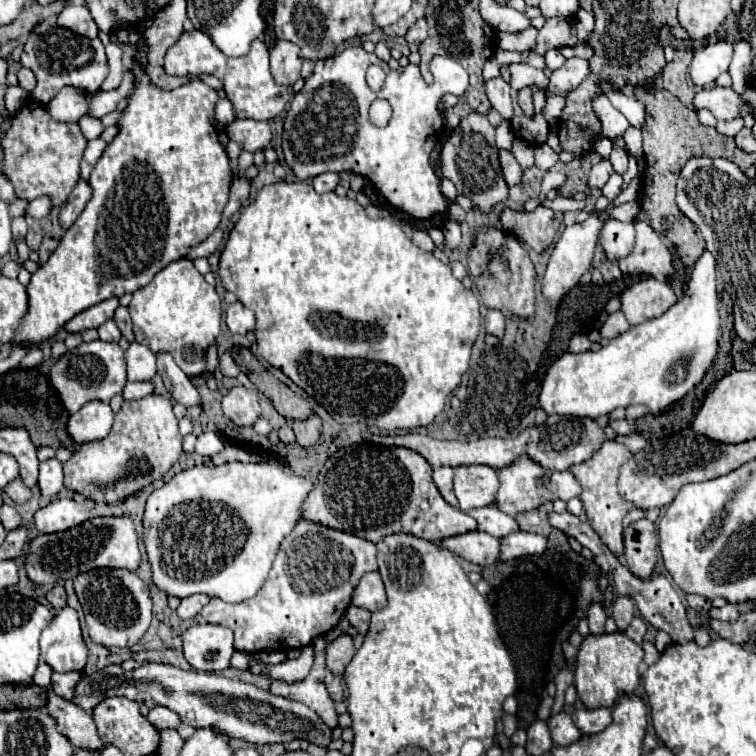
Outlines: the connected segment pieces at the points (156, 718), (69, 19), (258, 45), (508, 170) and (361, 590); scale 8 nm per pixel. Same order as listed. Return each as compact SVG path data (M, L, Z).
M160 705L149 710L147 720L153 726L157 726L159 730L163 730L163 728L177 728L181 724L181 718L173 710Z
M85 4L65 6L57 18L57 24L63 28L69 28L81 36L87 36L87 38L97 38L97 34L99 34L99 28Z
M183 32L181 40L169 48L165 54L165 72L177 74L177 76L199 76L203 72L217 76L227 92L227 98L233 102L237 118L253 118L253 120L271 120L277 114L283 112L283 108L289 102L289 88L283 84L277 84L269 72L269 50L261 40L255 40L251 44L249 54L241 58L229 58L221 50L215 48L211 38L201 32Z
M501 150L501 152L499 152L499 160L501 160L501 170L503 170L503 176L505 176L505 182L507 182L509 186L521 184L523 170L521 170L519 162L513 158L513 154L507 152L507 150Z
M367 572L361 582L357 584L355 592L353 592L353 606L365 608L369 612L381 610L387 604L387 594L385 594L385 586L381 580L379 572Z

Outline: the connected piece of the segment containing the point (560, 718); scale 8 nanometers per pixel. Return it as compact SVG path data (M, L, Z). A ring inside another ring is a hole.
M559 712L557 716L551 716L547 720L553 742L557 746L569 746L581 738L581 730L573 724L573 718L567 712Z

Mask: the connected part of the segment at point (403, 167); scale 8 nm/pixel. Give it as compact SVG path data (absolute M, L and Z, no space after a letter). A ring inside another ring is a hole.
M349 46L339 54L317 60L313 74L305 80L303 90L295 94L285 118L283 148L287 166L293 168L299 180L315 178L321 172L345 170L367 176L391 206L401 208L413 218L431 218L437 212L445 212L447 200L439 190L439 180L429 164L429 154L435 148L437 132L445 126L441 98L447 93L463 95L469 76L450 56L434 57L429 67L433 84L423 80L415 64L409 64L403 72L395 72L387 62L365 52L361 46ZM373 64L387 72L379 92L373 92L365 82L365 72ZM375 98L385 98L393 106L393 116L385 128L377 128L369 122L367 112Z

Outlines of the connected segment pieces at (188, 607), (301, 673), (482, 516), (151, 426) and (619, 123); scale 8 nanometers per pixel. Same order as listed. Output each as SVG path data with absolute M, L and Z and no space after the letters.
M193 594L189 598L183 598L177 608L177 616L181 616L183 620L191 620L193 616L197 616L201 612L201 608L207 602L209 602L209 596L205 596L205 594Z
M313 644L303 648L303 654L295 660L283 660L275 666L265 666L269 670L269 678L271 680L285 680L285 682L293 682L293 680L301 680L309 674L311 666L313 666Z
M495 506L469 510L467 514L477 520L477 530L487 532L487 534L497 536L497 538L503 538L503 536L507 536L509 532L517 532L517 530L519 530L517 522L515 522L509 514L501 512L501 510L495 508Z
M149 394L141 400L133 400L133 402L123 402L121 410L115 414L115 422L113 428L109 432L107 438L99 440L99 442L89 442L83 444L65 464L63 464L63 472L65 472L65 486L77 494L81 494L83 498L89 498L97 504L121 504L125 502L129 496L137 494L139 490L143 490L145 486L161 480L169 468L179 460L181 456L181 442L183 436L177 428L177 418L173 414L171 402L159 394Z
M605 96L595 98L593 108L595 108L595 114L599 116L599 120L603 124L603 136L613 138L613 136L625 134L625 130L629 128L629 120Z

